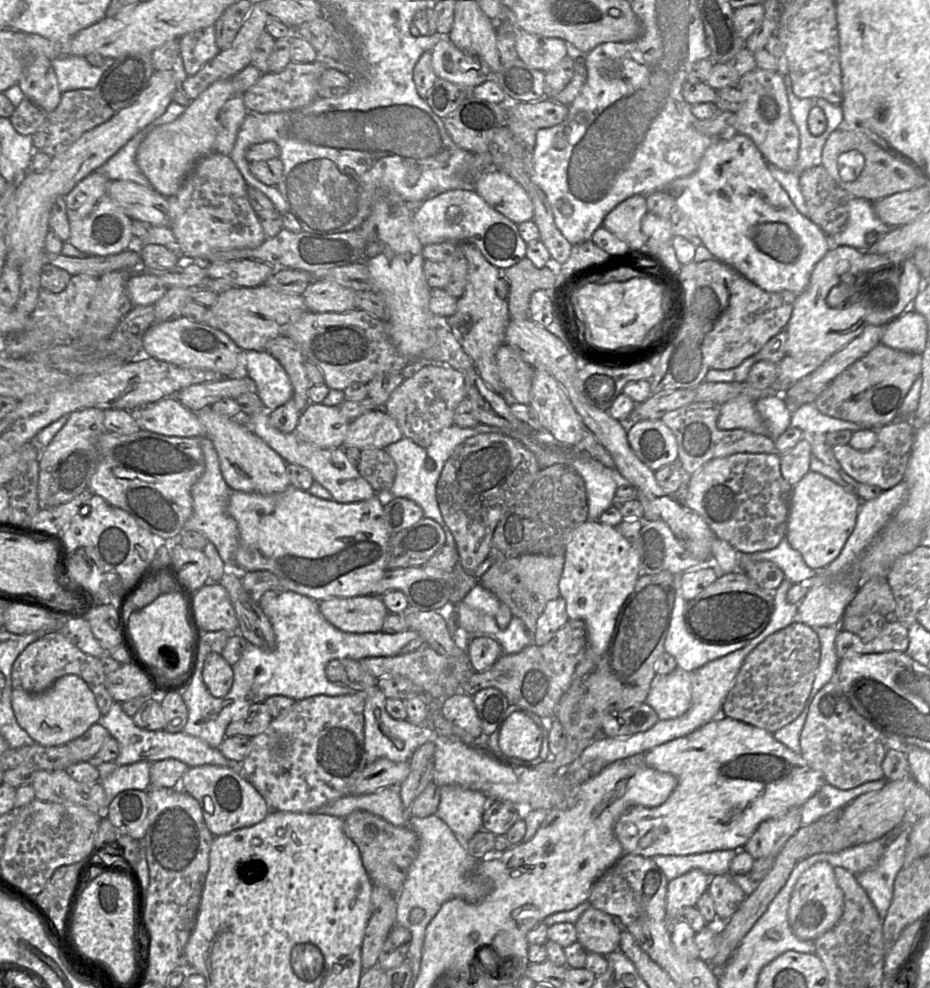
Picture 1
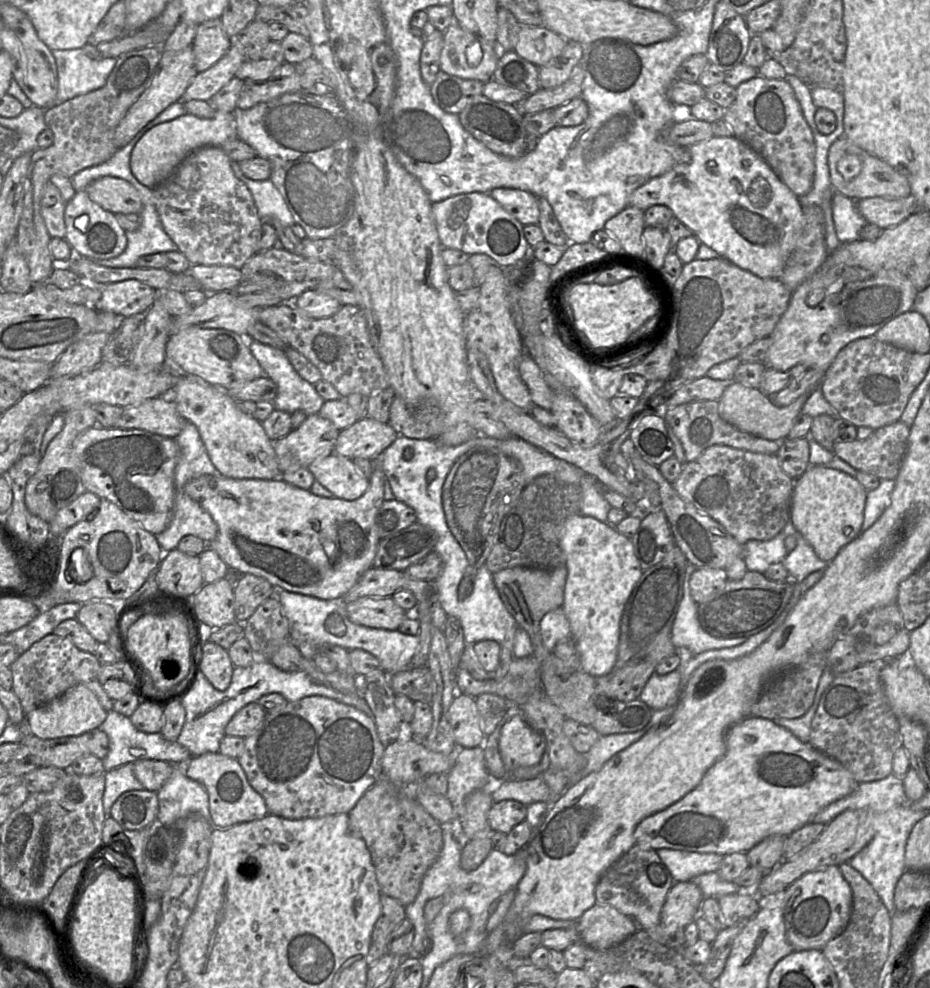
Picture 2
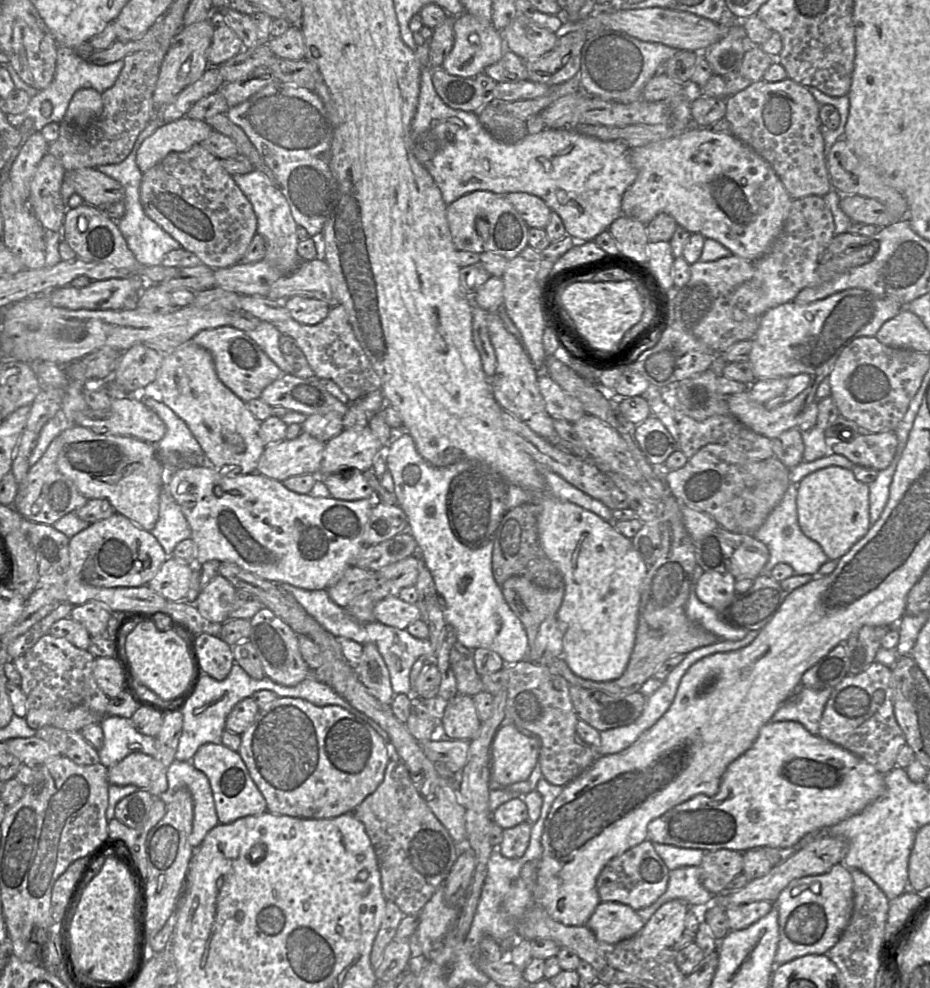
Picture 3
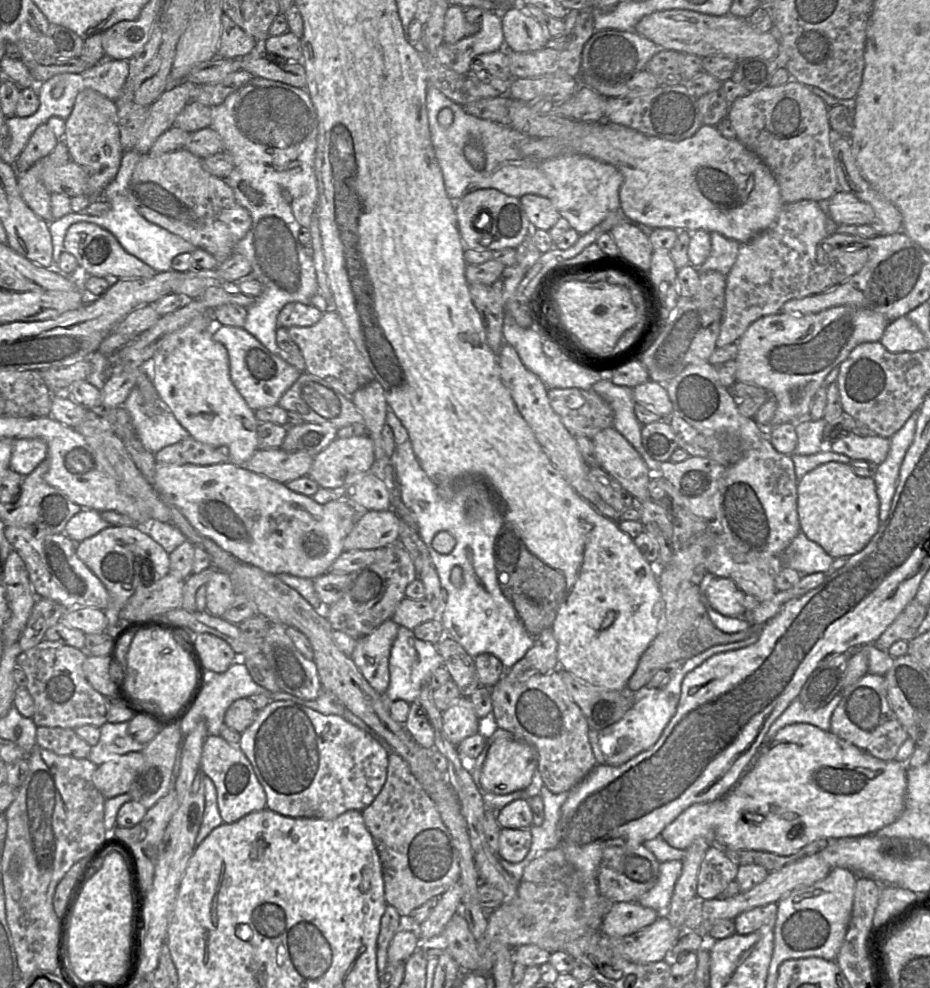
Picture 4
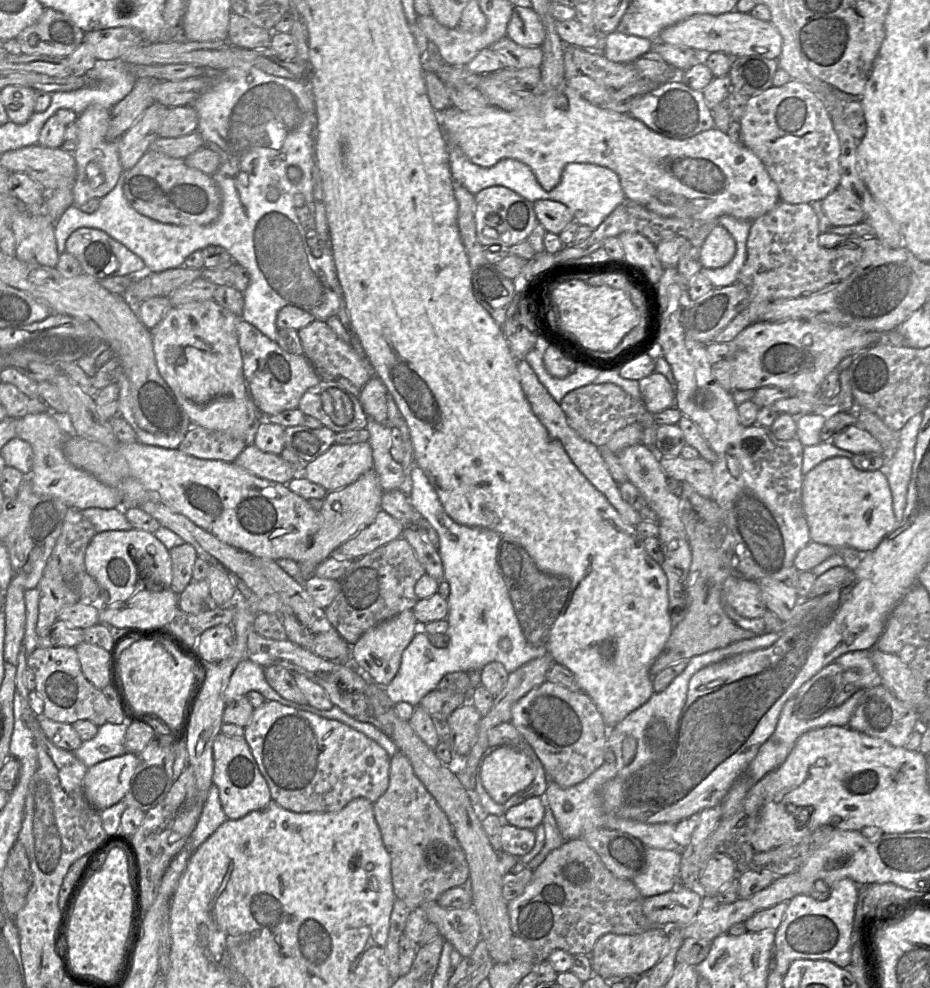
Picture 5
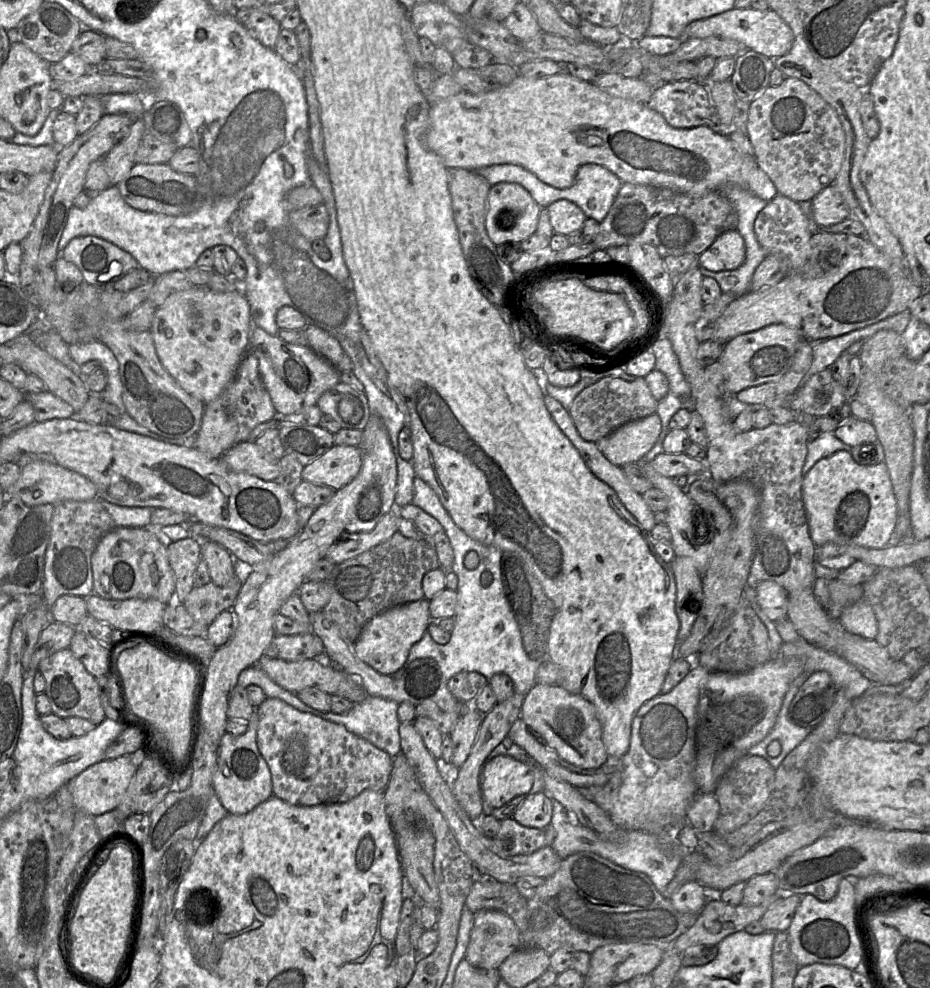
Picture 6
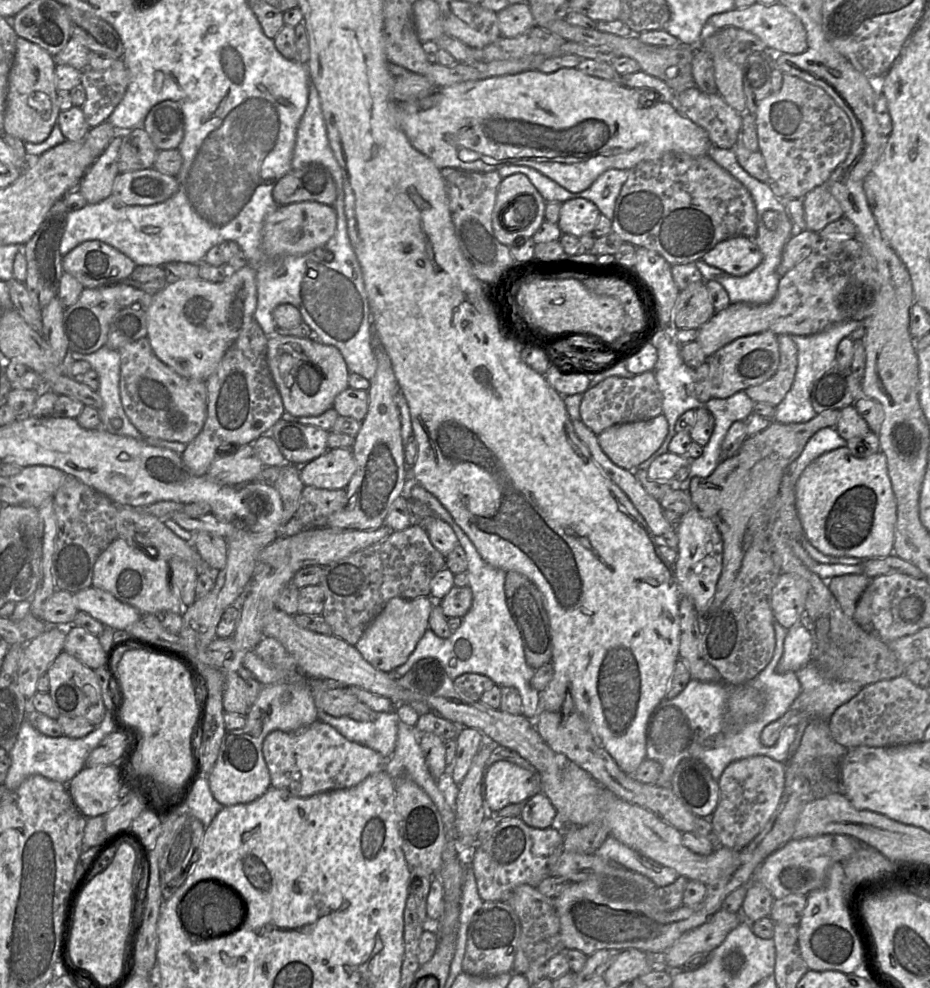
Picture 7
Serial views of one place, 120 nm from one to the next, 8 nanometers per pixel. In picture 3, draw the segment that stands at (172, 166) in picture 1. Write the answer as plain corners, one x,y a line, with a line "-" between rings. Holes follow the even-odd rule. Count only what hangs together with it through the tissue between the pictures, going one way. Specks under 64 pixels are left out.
186,116
164,124
139,147
136,163
142,173
159,163
172,152
183,152
205,140
213,128
203,120

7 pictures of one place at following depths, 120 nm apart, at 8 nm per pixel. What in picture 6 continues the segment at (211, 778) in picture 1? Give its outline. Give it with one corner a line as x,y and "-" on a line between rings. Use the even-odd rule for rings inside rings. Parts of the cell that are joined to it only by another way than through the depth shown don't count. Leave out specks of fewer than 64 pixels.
255,708
248,720
247,731
242,735
226,732
218,747
212,787
221,804
230,814
246,814
273,796
271,772
257,746
257,729
258,716

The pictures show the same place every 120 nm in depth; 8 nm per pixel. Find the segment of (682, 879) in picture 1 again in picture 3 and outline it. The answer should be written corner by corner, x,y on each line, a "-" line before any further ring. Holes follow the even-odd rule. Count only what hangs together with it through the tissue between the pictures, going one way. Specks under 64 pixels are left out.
674,899
664,903
637,934
651,947
672,948
685,932
685,918
690,906

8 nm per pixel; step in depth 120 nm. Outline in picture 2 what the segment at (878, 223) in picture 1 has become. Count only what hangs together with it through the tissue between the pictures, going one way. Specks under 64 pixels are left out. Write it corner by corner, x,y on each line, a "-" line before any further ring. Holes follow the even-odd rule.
835,192
831,207
834,228
839,242
843,244
861,239
860,232
867,221
859,213
856,201

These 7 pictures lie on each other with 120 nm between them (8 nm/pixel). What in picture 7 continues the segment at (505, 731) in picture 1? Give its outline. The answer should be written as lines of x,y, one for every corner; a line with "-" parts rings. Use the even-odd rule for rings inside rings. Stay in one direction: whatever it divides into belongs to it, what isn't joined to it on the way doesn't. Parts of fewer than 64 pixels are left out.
499,760
483,775
483,796
492,811
530,799
542,792
540,774
515,763

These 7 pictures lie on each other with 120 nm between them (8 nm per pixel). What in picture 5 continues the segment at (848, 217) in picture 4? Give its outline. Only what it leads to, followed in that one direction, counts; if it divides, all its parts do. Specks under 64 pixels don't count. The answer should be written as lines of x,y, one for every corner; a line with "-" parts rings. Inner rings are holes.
837,187
822,200
822,209
832,226
850,226
865,220
859,203

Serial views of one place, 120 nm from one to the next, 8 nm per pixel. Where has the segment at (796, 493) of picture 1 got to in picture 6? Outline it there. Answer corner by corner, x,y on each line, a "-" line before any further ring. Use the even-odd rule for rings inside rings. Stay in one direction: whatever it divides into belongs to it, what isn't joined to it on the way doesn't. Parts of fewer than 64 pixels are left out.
838,451
813,465
803,476
801,491
815,546
834,542
880,549
893,542
897,501
884,461
871,466
859,465
850,452

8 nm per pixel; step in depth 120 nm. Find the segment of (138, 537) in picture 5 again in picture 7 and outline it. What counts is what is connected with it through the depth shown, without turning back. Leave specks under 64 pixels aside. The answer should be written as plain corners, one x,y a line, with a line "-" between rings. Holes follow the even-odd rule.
117,537
96,559
93,567
92,586
112,594
119,601
138,609
142,614
162,615
166,612
183,615
184,604
181,601
175,585
168,561
162,558
151,557
146,553
148,547
131,546
126,540

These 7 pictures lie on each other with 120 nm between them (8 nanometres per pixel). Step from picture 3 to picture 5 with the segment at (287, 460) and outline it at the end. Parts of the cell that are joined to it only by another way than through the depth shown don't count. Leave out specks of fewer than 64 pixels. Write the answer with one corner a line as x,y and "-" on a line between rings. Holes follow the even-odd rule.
249,444
235,459
237,466
251,472
255,476
281,484
287,484
299,475
297,468
285,461
280,455
260,450

